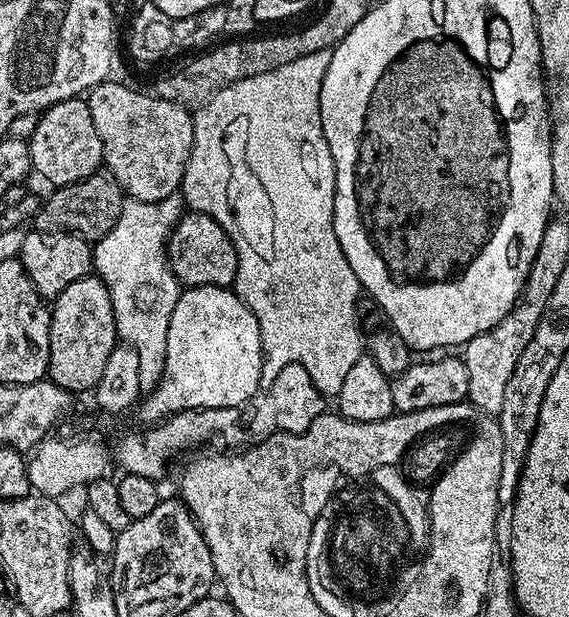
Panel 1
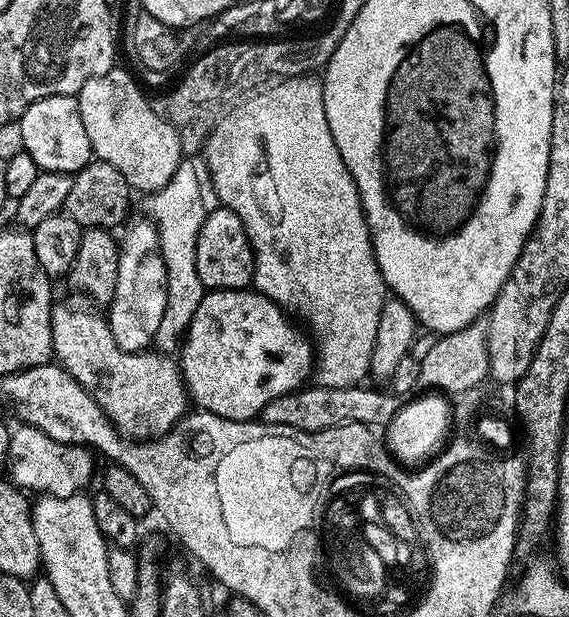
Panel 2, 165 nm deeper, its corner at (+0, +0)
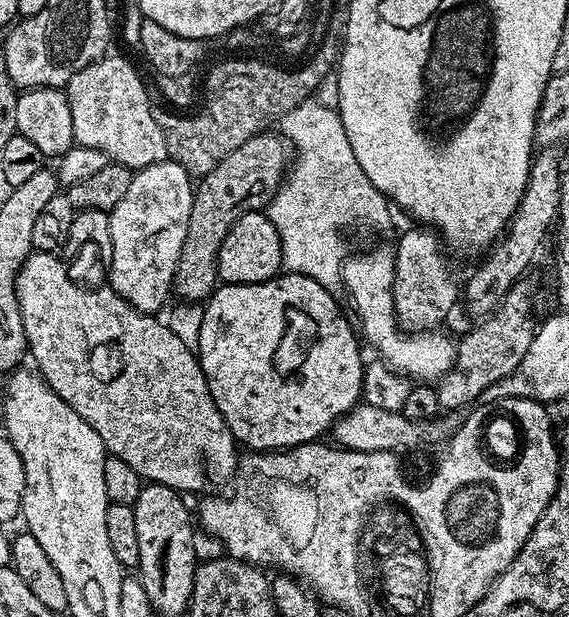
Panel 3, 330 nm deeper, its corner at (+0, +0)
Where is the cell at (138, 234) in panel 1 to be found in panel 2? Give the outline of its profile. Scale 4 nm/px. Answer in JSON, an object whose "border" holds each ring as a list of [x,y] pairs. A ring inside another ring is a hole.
{"border":[[[192,158],[181,159],[178,170],[174,170],[174,178],[162,186],[162,190],[151,193],[144,204],[143,215],[156,225],[162,258],[166,262],[168,275],[168,297],[166,298],[166,314],[158,325],[158,334],[154,341],[157,352],[172,354],[181,347],[184,333],[188,331],[194,318],[194,310],[198,310],[198,302],[202,302],[206,291],[202,278],[198,278],[198,230],[202,230],[202,222],[208,217],[209,205],[204,205],[204,188],[200,185],[200,176],[196,173],[197,161]]]}

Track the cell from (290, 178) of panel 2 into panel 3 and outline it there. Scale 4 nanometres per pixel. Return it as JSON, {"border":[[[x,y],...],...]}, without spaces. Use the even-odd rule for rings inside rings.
{"border":[[[309,98],[294,110],[284,113],[282,123],[282,134],[292,143],[294,149],[294,163],[289,167],[280,189],[272,195],[266,209],[282,242],[282,268],[284,272],[314,278],[318,286],[336,294],[341,291],[344,282],[346,259],[344,236],[340,232],[346,231],[347,228],[377,228],[380,232],[388,232],[392,228],[393,209],[388,197],[383,196],[373,186],[366,174],[362,174],[362,166],[358,166],[354,150],[350,150],[350,138],[346,138],[342,118],[335,107],[327,108],[326,105],[319,104],[316,98]]]}

